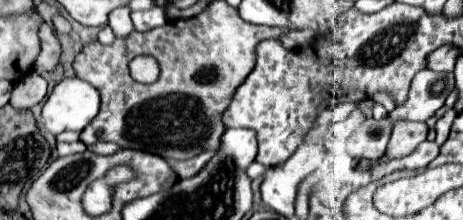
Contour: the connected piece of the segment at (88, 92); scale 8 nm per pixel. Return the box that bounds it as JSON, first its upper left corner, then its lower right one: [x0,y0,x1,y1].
[42,78,100,134]

